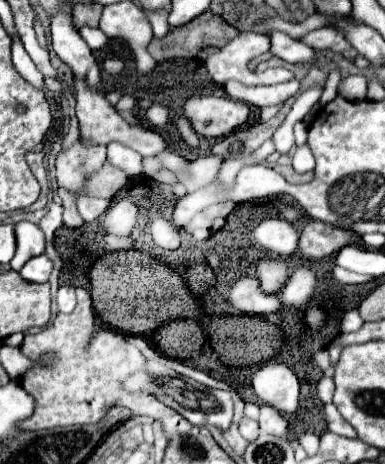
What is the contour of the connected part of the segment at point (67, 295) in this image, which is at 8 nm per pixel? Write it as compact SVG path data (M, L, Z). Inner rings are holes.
M61 286L57 292L57 306L61 312L71 312L75 308L75 288Z

